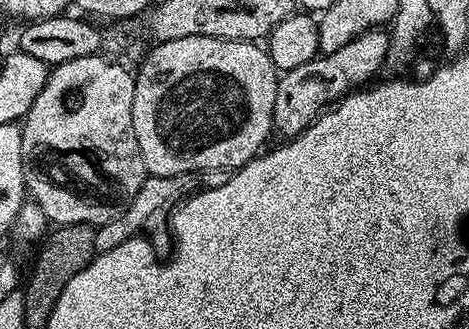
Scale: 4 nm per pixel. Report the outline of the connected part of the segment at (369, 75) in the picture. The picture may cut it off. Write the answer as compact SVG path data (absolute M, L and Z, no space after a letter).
M375 28L349 40L334 53L320 54L304 65L299 65L296 69L284 72L279 78L276 100L273 101L272 130L274 134L276 136L281 135L279 137L283 139L298 136L312 121L319 118L328 105L338 102L344 95L350 94L351 91L370 82L390 51L390 34L384 28Z

